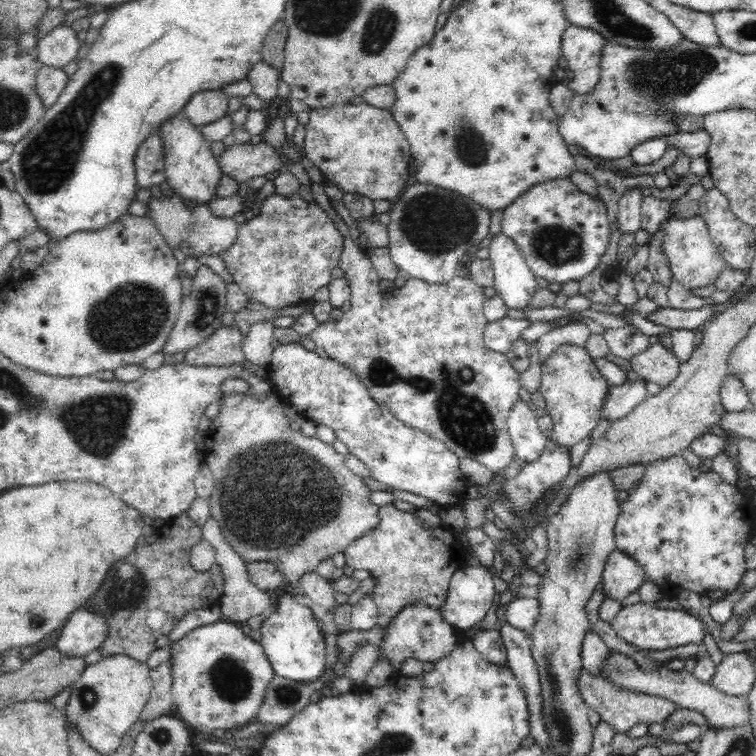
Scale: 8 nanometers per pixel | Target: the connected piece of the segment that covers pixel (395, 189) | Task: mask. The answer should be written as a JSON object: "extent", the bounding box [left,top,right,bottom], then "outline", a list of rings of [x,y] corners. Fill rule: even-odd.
{"extent":[306,102,412,202],"outline":[[[366,102],[360,106],[344,104],[344,106],[330,106],[330,108],[312,110],[310,122],[306,126],[306,154],[322,170],[324,178],[338,184],[346,194],[354,192],[354,194],[368,196],[370,200],[396,202],[396,198],[406,188],[406,180],[412,172],[410,144],[402,136],[390,110],[378,110]]]}

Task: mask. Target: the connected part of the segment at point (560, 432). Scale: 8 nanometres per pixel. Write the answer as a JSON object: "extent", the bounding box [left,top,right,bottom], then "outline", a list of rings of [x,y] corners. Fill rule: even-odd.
{"extent":[538,346,608,450],"outline":[[[560,346],[554,350],[554,354],[542,364],[542,382],[538,390],[546,398],[546,410],[554,420],[554,430],[550,436],[554,444],[572,450],[578,442],[592,436],[592,430],[602,420],[600,408],[608,390],[608,382],[594,366],[588,350],[580,346]]]}

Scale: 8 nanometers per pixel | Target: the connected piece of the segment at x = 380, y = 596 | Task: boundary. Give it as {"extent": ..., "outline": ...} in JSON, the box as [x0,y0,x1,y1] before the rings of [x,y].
{"extent":[344,506,468,626],"outline":[[[382,506],[378,508],[378,524],[374,526],[374,530],[370,530],[368,534],[364,534],[362,538],[358,538],[356,542],[350,542],[350,546],[344,550],[346,556],[346,564],[356,568],[356,570],[368,570],[370,576],[374,578],[374,592],[372,592],[372,600],[378,606],[378,620],[380,626],[390,626],[398,614],[402,614],[406,608],[410,606],[428,606],[428,610],[436,610],[440,612],[440,606],[446,602],[446,594],[450,588],[450,580],[452,576],[468,562],[468,554],[464,550],[464,546],[460,544],[456,532],[448,530],[448,528],[436,528],[436,526],[426,526],[418,514],[412,512],[402,512],[394,506]]]}

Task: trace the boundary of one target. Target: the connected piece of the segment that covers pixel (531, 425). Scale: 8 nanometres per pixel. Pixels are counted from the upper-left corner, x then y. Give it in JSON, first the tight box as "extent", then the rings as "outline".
{"extent":[506,398,546,464],"outline":[[[522,398],[516,400],[506,420],[510,440],[514,444],[516,460],[522,460],[524,464],[538,462],[538,458],[542,456],[546,448],[546,436],[540,432],[536,420],[538,418],[534,416],[534,412],[526,406]]]}

